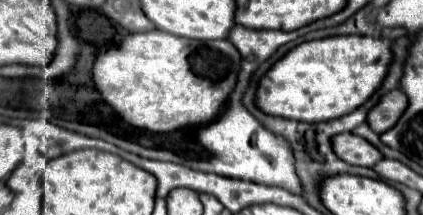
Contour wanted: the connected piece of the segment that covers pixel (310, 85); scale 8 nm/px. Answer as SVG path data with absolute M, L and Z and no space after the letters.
M331 36L323 40L303 42L295 46L285 58L275 62L263 76L257 90L257 106L273 116L285 116L289 120L293 118L301 122L325 122L337 116L345 116L345 112L353 112L355 108L363 106L371 98L371 94L381 88L387 76L387 66L393 62L391 46L391 40L371 36Z

